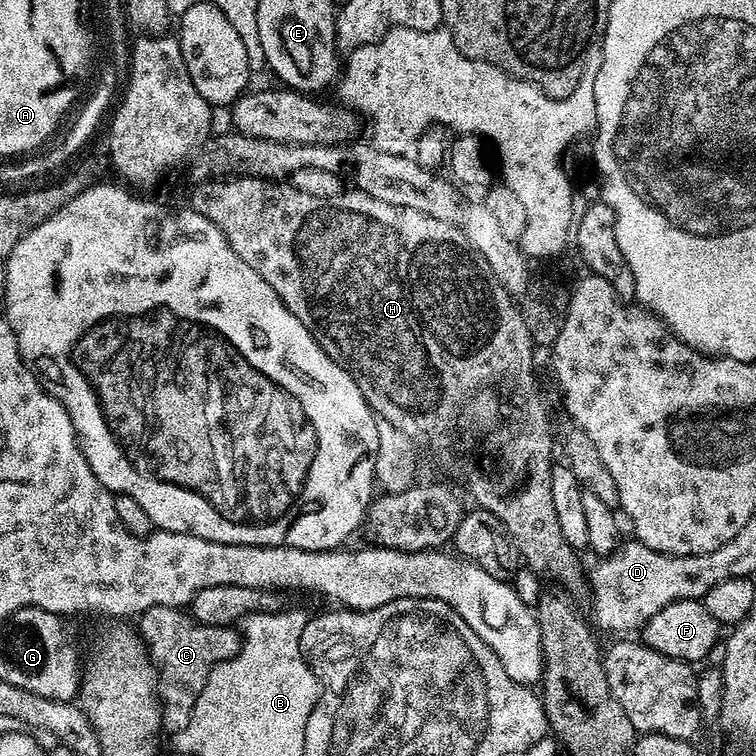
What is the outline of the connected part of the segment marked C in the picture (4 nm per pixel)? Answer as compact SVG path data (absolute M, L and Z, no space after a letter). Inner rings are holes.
M150 606L150 610L141 612L138 631L158 673L163 731L175 734L186 730L186 722L190 722L194 702L198 702L198 694L202 694L202 686L206 686L208 671L215 664L221 664L223 660L238 654L242 643L241 633L232 626L219 628L197 624L187 611L170 606Z

